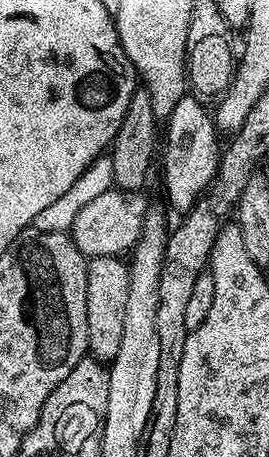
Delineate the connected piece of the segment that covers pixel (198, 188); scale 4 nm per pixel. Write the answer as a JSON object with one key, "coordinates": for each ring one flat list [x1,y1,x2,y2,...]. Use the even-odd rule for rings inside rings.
{"coordinates":[[184,95,176,102,176,108,172,110,172,114,164,120,164,139,160,144,162,182,166,186,166,196,170,199,171,206,179,214,185,214,194,207,218,173,220,133,214,127,211,109,209,107,206,109,201,103,205,104,197,95]]}

